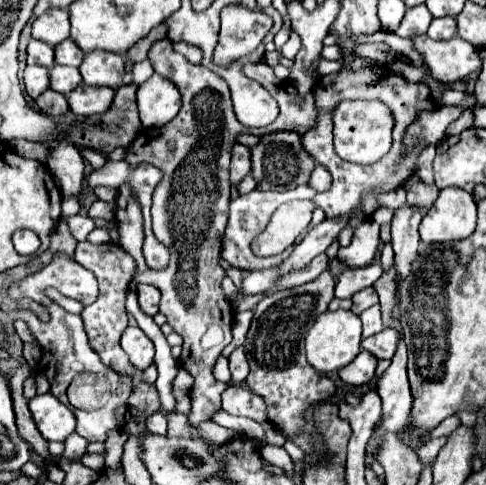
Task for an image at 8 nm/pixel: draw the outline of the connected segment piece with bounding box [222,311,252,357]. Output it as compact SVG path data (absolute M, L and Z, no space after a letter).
M244 311L244 313L238 313L238 315L234 317L234 343L230 343L230 345L222 351L224 357L230 357L230 353L244 343L244 337L246 337L248 327L250 327L250 319L252 319L252 311Z

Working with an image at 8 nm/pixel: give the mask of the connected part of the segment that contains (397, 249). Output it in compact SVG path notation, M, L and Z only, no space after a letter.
M404 205L396 209L392 219L392 247L396 255L396 271L402 277L410 273L410 265L420 249L418 225L424 217L424 209L416 205Z

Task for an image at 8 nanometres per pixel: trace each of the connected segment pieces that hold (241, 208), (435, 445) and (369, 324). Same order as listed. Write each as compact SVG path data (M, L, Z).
M300 185L292 191L284 191L284 193L272 193L272 191L250 191L246 195L240 195L236 197L234 201L230 201L230 215L228 215L228 225L226 225L226 231L224 231L224 237L222 237L222 259L226 259L232 267L236 269L264 269L266 265L278 265L282 261L282 257L256 257L250 249L250 243L252 239L262 233L272 217L272 213L286 201L292 201L292 199L308 199L308 197L314 197L316 191L310 187L310 185Z
M438 437L438 439L432 439L428 445L422 445L422 447L418 449L420 461L424 461L426 465L430 465L430 463L436 459L436 455L440 453L442 445L446 445L446 441L448 441L448 437Z
M374 305L372 309L366 309L362 315L362 327L364 327L364 333L362 337L370 337L370 335L376 335L378 331L382 331L382 319L380 319L380 307Z

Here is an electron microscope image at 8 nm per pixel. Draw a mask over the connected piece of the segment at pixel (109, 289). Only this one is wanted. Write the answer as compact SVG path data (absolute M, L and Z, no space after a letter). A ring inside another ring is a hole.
M78 243L74 259L84 265L88 271L92 271L98 279L98 287L100 287L100 297L94 305L88 305L82 309L82 321L84 321L84 329L88 333L88 341L92 345L92 349L100 355L102 363L108 365L110 369L114 369L116 373L120 373L122 377L136 377L136 367L128 361L128 355L122 351L120 347L120 335L124 333L124 329L128 327L128 313L124 309L124 297L128 291L128 285L132 281L132 273L134 273L134 259L124 253L124 249L120 249L120 245L116 243L104 243L104 245L92 245L92 243Z

